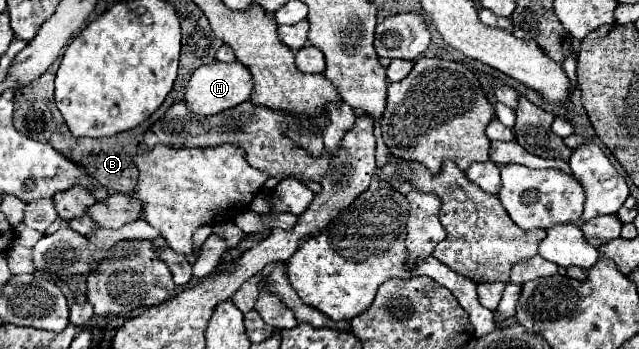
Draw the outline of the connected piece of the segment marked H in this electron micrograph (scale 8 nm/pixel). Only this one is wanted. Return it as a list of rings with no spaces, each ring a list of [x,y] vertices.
[[[213,61],[211,65],[199,67],[191,75],[187,89],[185,89],[185,103],[199,117],[211,117],[211,115],[217,115],[225,109],[231,109],[231,107],[247,101],[251,97],[251,91],[253,91],[253,77],[251,77],[251,71],[243,63],[239,63],[239,61],[235,61],[235,63]]]

